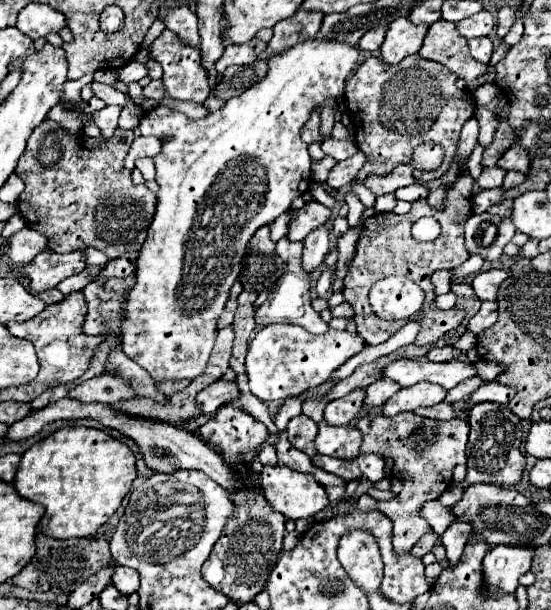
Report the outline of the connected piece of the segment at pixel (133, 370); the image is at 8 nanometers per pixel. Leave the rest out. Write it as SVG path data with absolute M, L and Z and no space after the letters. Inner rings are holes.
M120 348L110 354L110 364L114 366L112 374L104 374L100 378L86 380L68 392L68 398L80 402L102 402L114 404L128 396L150 396L156 402L168 402L164 394L156 390L148 372L134 364Z

